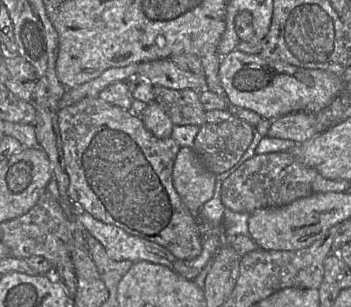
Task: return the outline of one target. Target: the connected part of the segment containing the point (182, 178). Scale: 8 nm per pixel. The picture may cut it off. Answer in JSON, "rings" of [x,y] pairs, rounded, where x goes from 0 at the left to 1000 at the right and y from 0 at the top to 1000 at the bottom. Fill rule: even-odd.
{"rings":[[[516,479],[493,544],[490,590],[499,619],[536,684],[556,700],[567,694],[575,671],[601,648],[613,619],[615,567],[595,557],[573,528],[550,482]]]}

